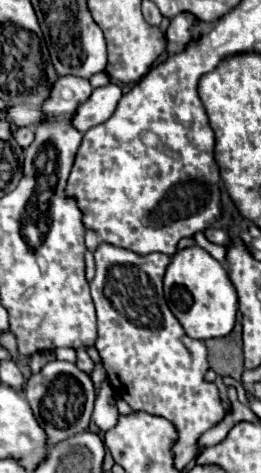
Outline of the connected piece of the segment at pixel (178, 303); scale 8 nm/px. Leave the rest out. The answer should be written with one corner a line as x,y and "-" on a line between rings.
200,246
178,250
172,256
164,276
164,294
172,314
178,318
178,322
182,324
182,328
190,338
208,340
232,332
238,312
236,290
228,280
226,268

